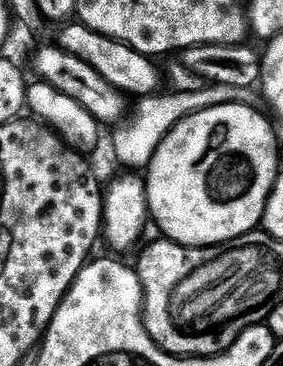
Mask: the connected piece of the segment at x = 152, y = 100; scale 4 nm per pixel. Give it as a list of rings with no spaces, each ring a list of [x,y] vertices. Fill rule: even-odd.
[[[207,85],[198,92],[165,92],[157,95],[145,95],[141,97],[134,110],[121,121],[115,129],[114,152],[117,158],[126,165],[126,168],[140,170],[149,167],[151,159],[154,158],[159,144],[166,138],[167,134],[188,115],[198,111],[204,111],[212,107],[220,107],[228,103],[240,103],[241,106],[257,107],[260,96],[255,87],[237,88],[231,85]]]

